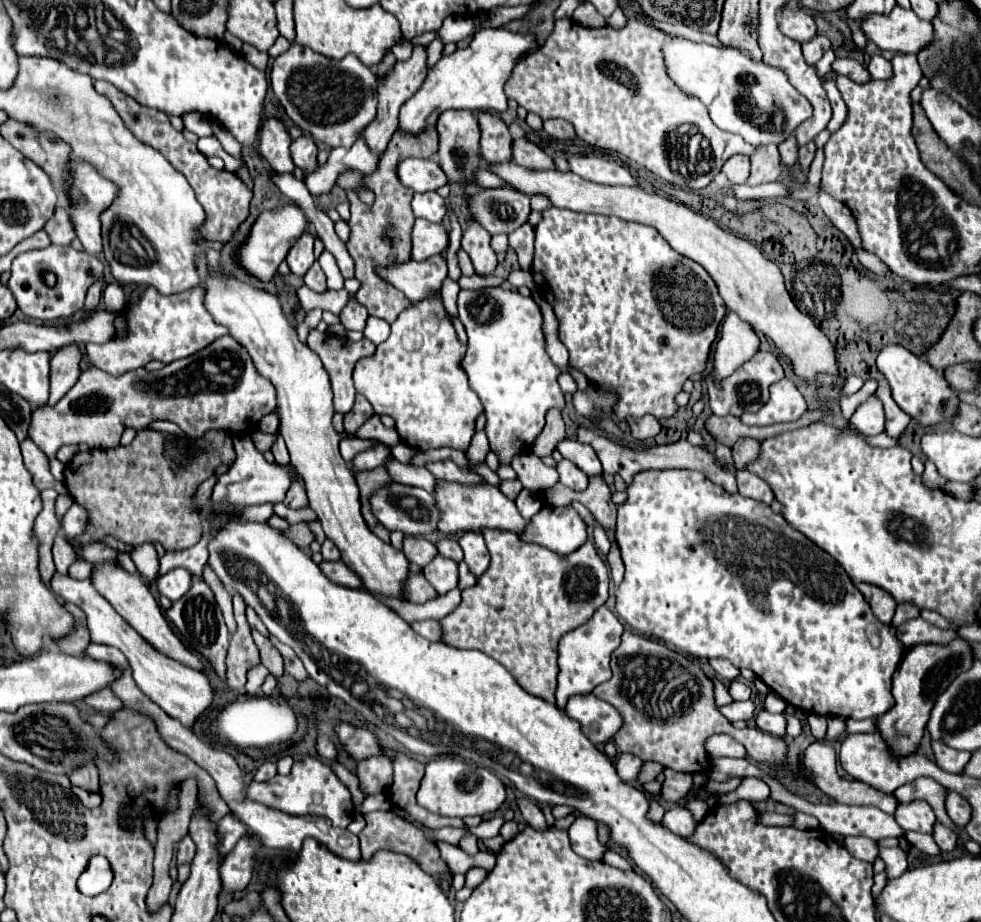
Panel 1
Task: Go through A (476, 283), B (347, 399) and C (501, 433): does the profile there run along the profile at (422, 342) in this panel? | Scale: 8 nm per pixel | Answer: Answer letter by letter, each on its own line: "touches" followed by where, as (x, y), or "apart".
A: apart
B: touches (355, 366)
C: touches (469, 380)

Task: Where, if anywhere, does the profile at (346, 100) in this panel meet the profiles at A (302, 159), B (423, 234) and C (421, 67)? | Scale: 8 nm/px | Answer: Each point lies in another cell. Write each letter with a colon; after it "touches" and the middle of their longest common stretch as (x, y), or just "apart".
A: touches (311, 137)
B: apart
C: touches (376, 108)

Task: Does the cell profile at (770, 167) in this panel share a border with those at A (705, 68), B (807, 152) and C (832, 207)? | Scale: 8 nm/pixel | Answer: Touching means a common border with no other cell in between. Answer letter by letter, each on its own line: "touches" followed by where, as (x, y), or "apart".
A: touches (766, 145)
B: apart
C: apart

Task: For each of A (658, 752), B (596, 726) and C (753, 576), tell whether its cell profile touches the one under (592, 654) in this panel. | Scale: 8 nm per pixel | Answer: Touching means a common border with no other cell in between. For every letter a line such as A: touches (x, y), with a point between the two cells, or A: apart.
A: touches (610, 662)
B: touches (574, 695)
C: touches (620, 620)

